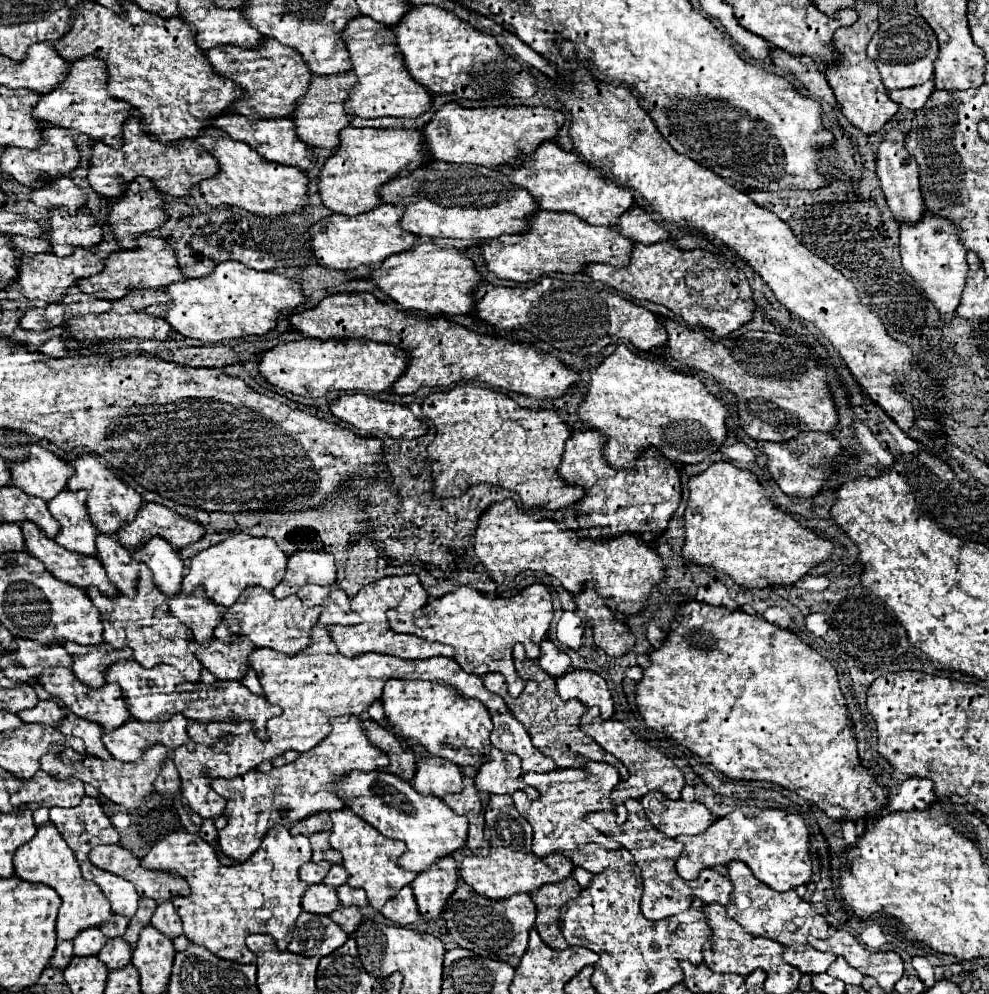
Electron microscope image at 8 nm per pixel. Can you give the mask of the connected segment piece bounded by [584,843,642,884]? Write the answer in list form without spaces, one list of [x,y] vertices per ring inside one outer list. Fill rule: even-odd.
[[[588,844],[584,846],[586,852],[592,852],[598,859],[599,865],[601,865],[604,870],[618,870],[620,876],[626,880],[630,877],[630,870],[633,869],[633,875],[639,878],[640,883],[642,884],[642,879],[640,876],[641,870],[636,865],[630,867],[628,861],[633,859],[633,856],[625,848],[618,850],[608,850],[604,847],[600,847],[599,844]]]

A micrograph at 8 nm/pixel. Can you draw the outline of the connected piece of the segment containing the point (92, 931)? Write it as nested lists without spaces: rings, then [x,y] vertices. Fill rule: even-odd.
[[[86,928],[74,938],[74,954],[76,956],[98,954],[104,942],[106,942],[106,936],[102,936],[100,928]]]

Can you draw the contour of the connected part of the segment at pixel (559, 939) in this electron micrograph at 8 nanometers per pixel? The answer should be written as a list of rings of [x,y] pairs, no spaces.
[[[566,878],[560,884],[544,884],[542,888],[530,892],[536,906],[536,930],[540,938],[554,950],[568,948],[564,936],[560,934],[560,908],[576,898],[580,886],[574,878]]]

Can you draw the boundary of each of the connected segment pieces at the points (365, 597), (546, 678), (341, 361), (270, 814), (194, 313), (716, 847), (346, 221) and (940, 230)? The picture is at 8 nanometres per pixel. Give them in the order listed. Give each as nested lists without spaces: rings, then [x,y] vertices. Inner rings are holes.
[[[386,576],[380,578],[368,586],[364,586],[356,596],[351,599],[351,608],[356,611],[364,621],[354,626],[326,626],[326,630],[332,634],[332,640],[336,640],[336,646],[342,654],[346,656],[358,656],[364,652],[380,652],[380,654],[390,654],[398,658],[408,658],[408,660],[424,660],[432,656],[444,656],[444,658],[454,658],[454,648],[438,644],[438,642],[428,642],[418,636],[410,634],[396,634],[387,623],[386,612],[389,609],[418,610],[426,604],[426,590],[418,582],[416,576]]]
[[[522,660],[522,664],[518,662],[518,674],[520,678],[524,678],[526,686],[522,690],[522,694],[518,698],[514,698],[508,706],[508,710],[512,712],[512,716],[526,726],[526,730],[530,732],[532,744],[544,754],[550,756],[558,768],[570,768],[572,760],[576,758],[576,754],[594,760],[594,762],[602,762],[606,752],[586,734],[580,732],[578,724],[580,724],[580,716],[582,714],[566,714],[564,710],[564,702],[560,700],[556,688],[554,688],[554,678],[550,674],[546,674],[536,662],[532,660]],[[516,706],[522,714],[516,714]]]
[[[302,338],[296,342],[284,342],[272,350],[264,350],[256,356],[260,376],[286,392],[318,398],[332,390],[358,390],[358,392],[384,392],[404,372],[408,364],[406,352],[396,346],[376,344],[370,340],[312,340]]]
[[[340,716],[330,720],[332,732],[312,750],[300,754],[294,762],[272,768],[270,772],[246,772],[238,778],[212,778],[212,788],[226,798],[226,828],[220,830],[222,852],[238,862],[248,860],[260,846],[262,836],[276,824],[290,828],[294,822],[320,810],[340,810],[344,802],[332,792],[334,776],[350,770],[376,770],[388,764],[388,756],[372,746],[360,728],[358,716]]]
[[[226,260],[214,266],[210,276],[180,280],[162,288],[170,300],[146,308],[146,314],[162,316],[182,336],[198,338],[202,342],[220,342],[240,338],[246,334],[266,334],[276,326],[278,314],[288,314],[304,302],[300,286],[276,272],[258,272],[236,260]]]
[[[740,806],[728,816],[714,820],[706,832],[694,836],[676,836],[676,840],[684,844],[682,856],[678,856],[676,862],[676,870],[684,880],[694,880],[698,878],[700,870],[728,864],[732,860],[748,864],[760,882],[778,892],[806,884],[812,876],[812,864],[808,856],[808,828],[800,816],[786,810]]]
[[[378,204],[374,210],[358,214],[358,216],[342,216],[332,214],[322,218],[308,228],[312,254],[322,268],[334,270],[350,270],[360,264],[378,264],[384,262],[388,256],[398,254],[402,250],[410,250],[416,242],[416,236],[398,228],[398,218],[402,218],[402,208],[394,204]]]
[[[926,212],[922,222],[918,222],[916,226],[908,224],[900,226],[900,256],[908,276],[912,276],[912,280],[924,290],[930,302],[938,308],[942,320],[950,322],[960,304],[960,294],[964,290],[964,280],[968,272],[966,250],[958,240],[956,228],[950,222]]]

